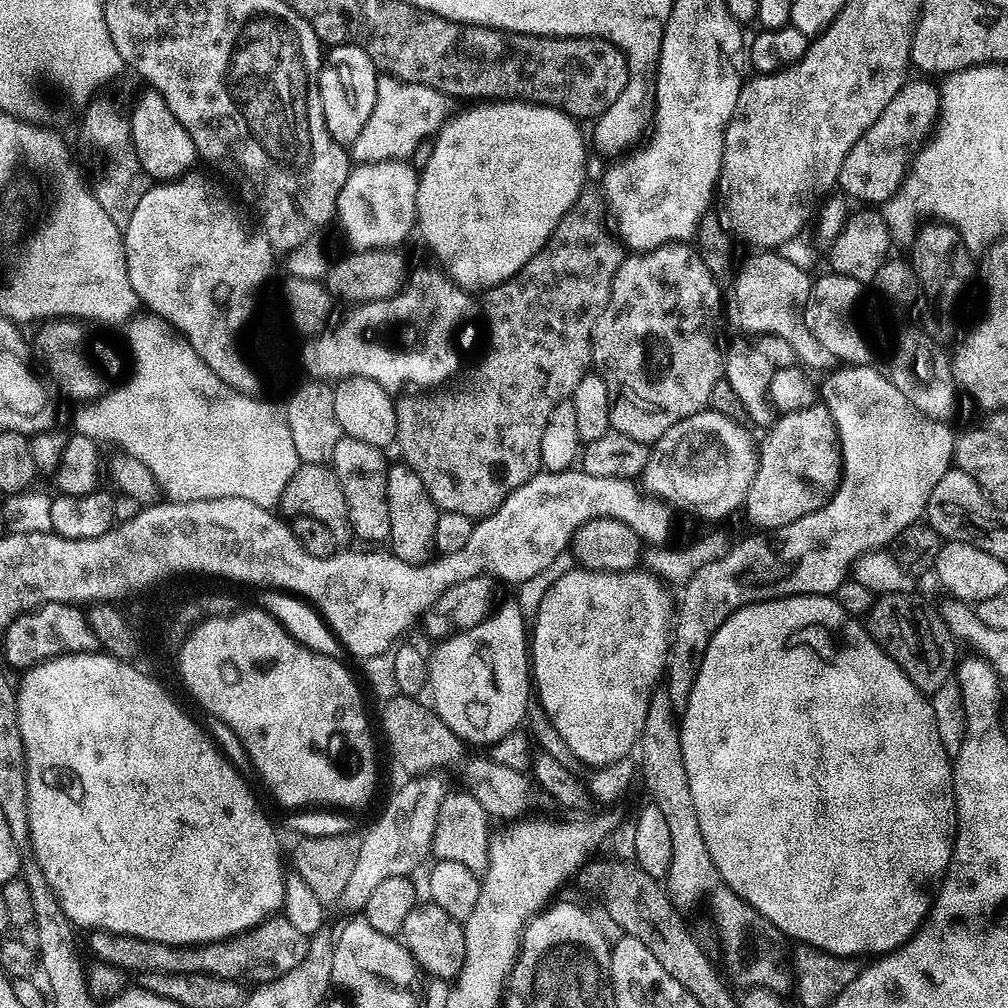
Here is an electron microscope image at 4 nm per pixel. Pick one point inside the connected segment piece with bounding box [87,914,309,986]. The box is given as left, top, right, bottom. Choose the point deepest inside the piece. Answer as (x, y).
(274, 948)

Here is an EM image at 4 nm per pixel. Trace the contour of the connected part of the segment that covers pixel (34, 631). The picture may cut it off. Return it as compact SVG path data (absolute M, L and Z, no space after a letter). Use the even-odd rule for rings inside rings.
M41 604L39 608L33 608L31 612L23 612L20 616L12 620L7 629L2 633L2 639L4 639L4 660L9 664L7 667L20 668L19 670L27 670L35 666L35 664L42 663L43 660L52 660L55 656L70 656L73 652L94 652L97 651L98 645L94 634L88 626L88 619L83 611L79 612L79 607L73 606L72 604Z

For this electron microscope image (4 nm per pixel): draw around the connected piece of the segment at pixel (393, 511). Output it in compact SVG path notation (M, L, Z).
M393 463L389 467L386 478L386 502L390 506L390 534L387 543L392 555L402 558L402 562L423 564L434 552L434 530L438 526L440 512L430 498L426 486L422 484L422 478L408 463Z

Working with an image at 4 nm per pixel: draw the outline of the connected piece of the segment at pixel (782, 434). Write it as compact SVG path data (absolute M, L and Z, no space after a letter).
M822 402L814 403L806 410L783 413L765 432L768 433L764 441L761 439L758 444L756 473L742 505L742 512L748 515L749 522L756 530L790 526L790 522L798 522L798 518L806 518L806 514L821 508L836 493L842 471L840 439L830 418L830 410Z

